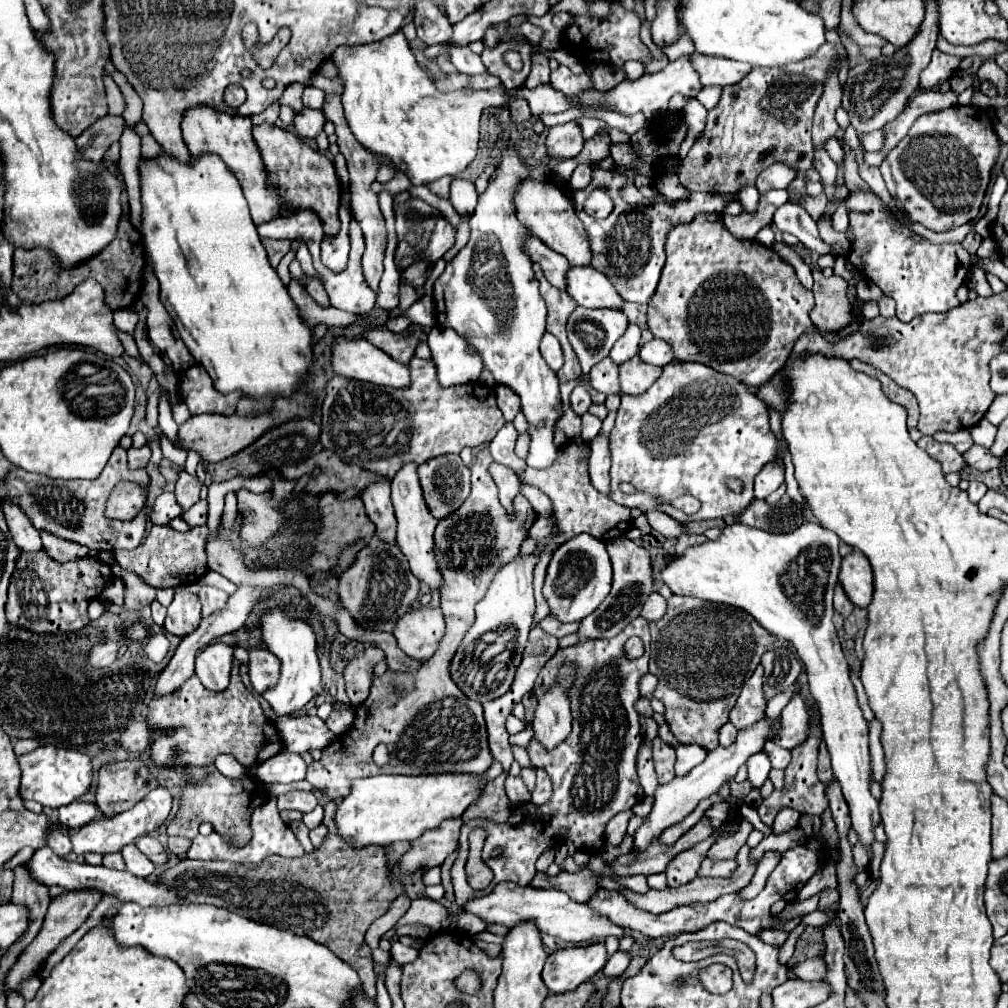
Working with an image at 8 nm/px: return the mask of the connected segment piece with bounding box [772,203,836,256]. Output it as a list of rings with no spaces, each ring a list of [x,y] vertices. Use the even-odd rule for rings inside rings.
[[[784,203],[782,207],[776,209],[774,219],[772,219],[774,227],[778,227],[782,233],[792,233],[800,239],[800,243],[804,243],[810,250],[816,250],[820,256],[836,255],[828,245],[820,239],[818,235],[818,225],[814,223],[814,219],[806,213],[804,207],[800,205],[792,205],[792,203]]]

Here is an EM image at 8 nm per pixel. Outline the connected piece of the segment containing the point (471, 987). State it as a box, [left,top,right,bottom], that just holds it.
[454,971,482,995]

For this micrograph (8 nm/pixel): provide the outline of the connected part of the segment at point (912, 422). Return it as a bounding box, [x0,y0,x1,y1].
[858,361,920,429]

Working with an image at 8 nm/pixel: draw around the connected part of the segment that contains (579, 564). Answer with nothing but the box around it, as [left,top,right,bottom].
[544,533,612,621]

